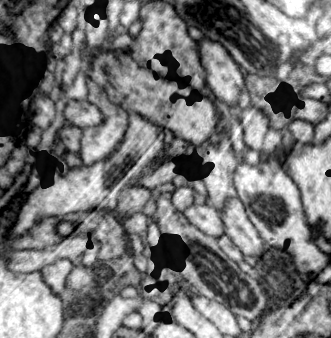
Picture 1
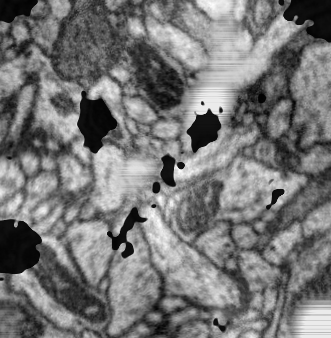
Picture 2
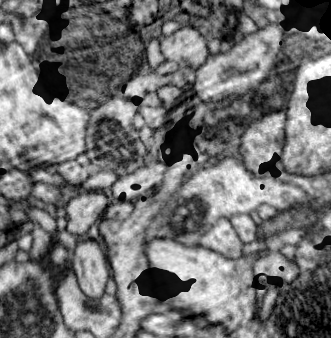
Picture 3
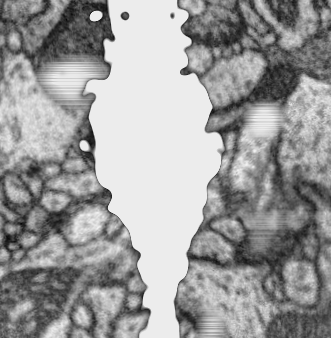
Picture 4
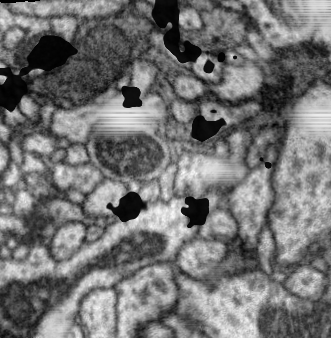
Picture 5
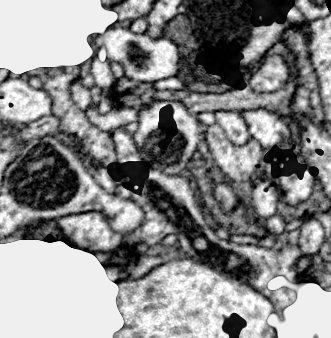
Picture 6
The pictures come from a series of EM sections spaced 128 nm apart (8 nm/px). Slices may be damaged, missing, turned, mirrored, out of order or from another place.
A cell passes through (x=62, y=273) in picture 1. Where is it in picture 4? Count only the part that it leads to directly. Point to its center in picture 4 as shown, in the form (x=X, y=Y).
(x=253, y=171)

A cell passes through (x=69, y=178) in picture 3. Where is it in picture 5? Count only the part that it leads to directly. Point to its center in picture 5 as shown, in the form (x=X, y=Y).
(x=77, y=154)

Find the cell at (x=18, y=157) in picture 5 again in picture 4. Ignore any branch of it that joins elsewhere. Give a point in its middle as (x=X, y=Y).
(x=16, y=193)

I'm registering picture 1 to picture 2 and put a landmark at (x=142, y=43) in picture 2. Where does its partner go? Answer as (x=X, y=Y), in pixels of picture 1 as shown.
(x=219, y=288)

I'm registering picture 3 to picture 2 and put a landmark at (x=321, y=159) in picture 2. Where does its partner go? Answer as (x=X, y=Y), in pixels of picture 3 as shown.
(x=321, y=162)

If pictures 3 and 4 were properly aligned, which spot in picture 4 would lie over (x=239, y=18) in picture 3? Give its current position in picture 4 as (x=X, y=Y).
(x=239, y=21)

